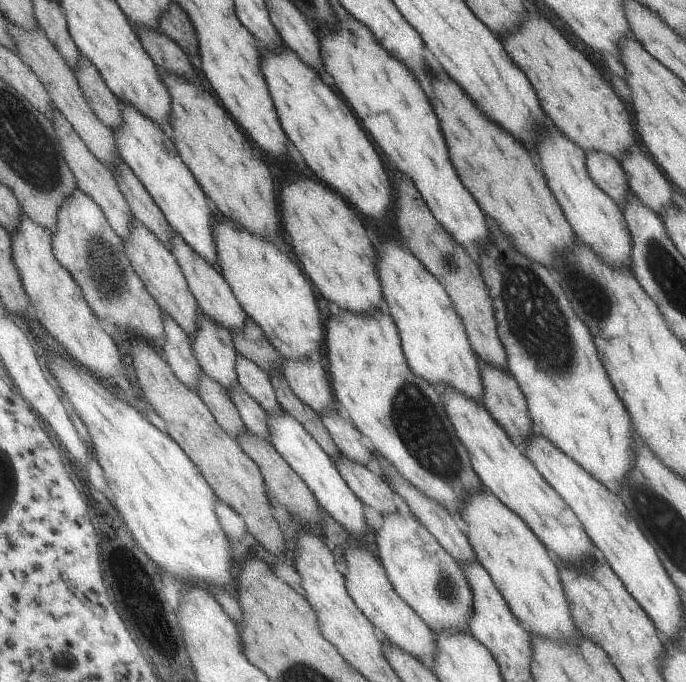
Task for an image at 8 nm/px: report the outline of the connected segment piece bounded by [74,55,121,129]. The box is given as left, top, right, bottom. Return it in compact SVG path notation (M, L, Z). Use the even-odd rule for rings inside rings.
M78 55L75 77L93 113L111 129L121 125L121 106L117 96L106 86L98 69L85 57Z

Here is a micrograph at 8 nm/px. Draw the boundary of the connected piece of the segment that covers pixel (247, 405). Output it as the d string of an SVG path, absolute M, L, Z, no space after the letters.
M236 383L229 390L229 397L237 406L242 422L248 432L269 441L269 429L267 428L267 412L264 407L250 396L240 383Z

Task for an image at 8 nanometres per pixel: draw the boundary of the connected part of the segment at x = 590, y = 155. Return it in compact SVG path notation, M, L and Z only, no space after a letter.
M588 151L585 155L587 156L587 169L595 185L604 193L609 194L610 198L613 198L623 208L630 190L620 161L609 154L598 151Z

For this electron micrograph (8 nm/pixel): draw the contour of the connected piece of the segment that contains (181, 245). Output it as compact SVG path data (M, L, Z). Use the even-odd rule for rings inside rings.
M174 231L171 236L171 253L175 256L182 274L185 276L188 288L194 295L199 312L209 316L214 322L223 326L226 330L240 329L246 320L246 314L240 303L236 300L230 285L224 280L221 272L214 268L205 258L194 252L186 241Z

